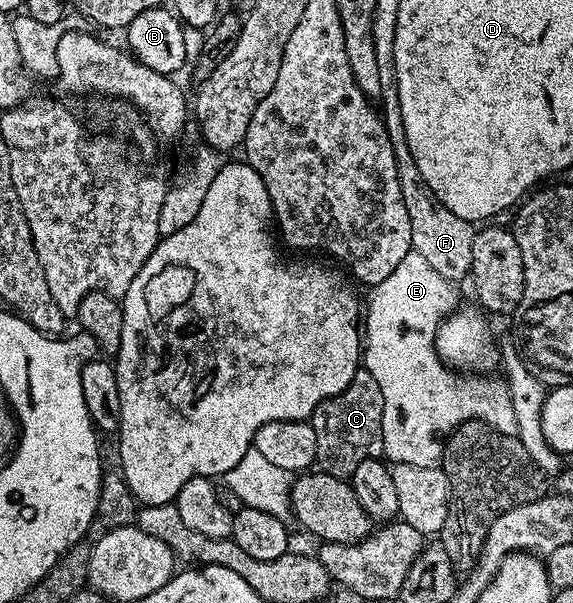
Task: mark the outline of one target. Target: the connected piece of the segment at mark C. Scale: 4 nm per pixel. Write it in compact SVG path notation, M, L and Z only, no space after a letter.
M365 368L358 369L340 393L321 402L312 412L318 445L317 465L333 478L349 479L364 460L381 459L384 454L383 416L384 396L380 392L379 379Z

